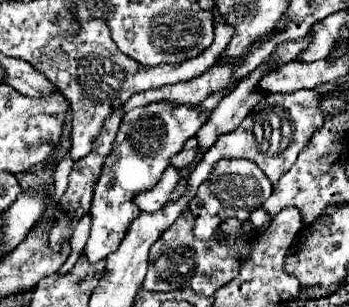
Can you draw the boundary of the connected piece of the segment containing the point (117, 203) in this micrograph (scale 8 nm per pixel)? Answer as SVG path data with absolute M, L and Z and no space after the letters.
M155 103L155 105L139 107L123 117L117 139L113 143L113 151L105 159L103 173L99 177L93 195L91 231L83 249L89 263L97 263L105 259L121 245L129 225L139 215L133 197L145 189L155 187L161 173L169 167L169 159L183 149L185 141L199 131L199 127L203 125L203 121L207 121L207 117L209 115L199 113L197 105L175 107L171 103Z

